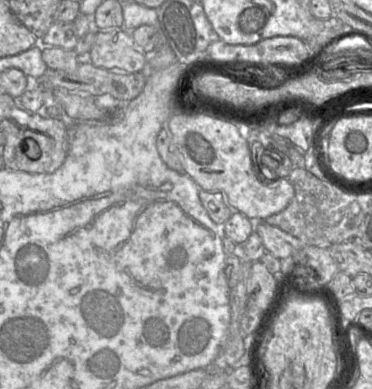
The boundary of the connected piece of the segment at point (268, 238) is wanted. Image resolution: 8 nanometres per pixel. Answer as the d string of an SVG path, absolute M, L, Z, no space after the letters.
M265 221L253 222L254 231L260 235L266 251L278 259L289 258L303 247L312 246L304 245L300 239Z

